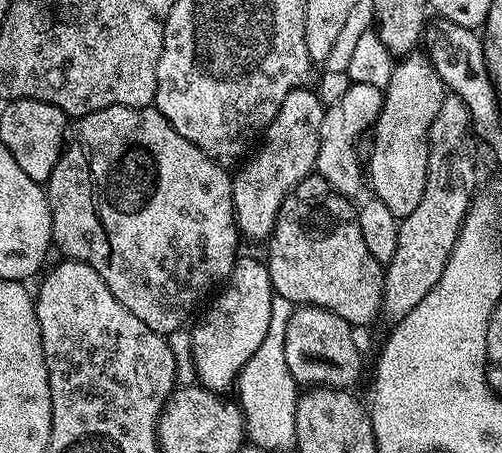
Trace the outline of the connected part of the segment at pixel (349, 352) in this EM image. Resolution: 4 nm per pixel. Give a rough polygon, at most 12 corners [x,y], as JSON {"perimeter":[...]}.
{"perimeter":[[319,306],[289,311],[284,360],[306,388],[353,387],[355,327]]}

